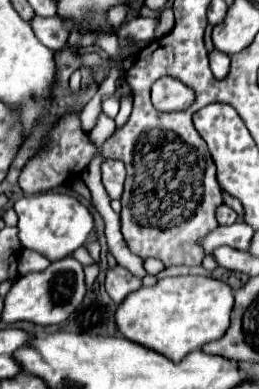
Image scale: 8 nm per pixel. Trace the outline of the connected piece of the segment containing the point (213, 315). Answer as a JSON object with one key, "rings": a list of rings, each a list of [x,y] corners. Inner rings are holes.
{"rings":[[[164,277],[154,287],[140,287],[138,291],[130,293],[118,305],[114,321],[116,321],[118,333],[124,339],[138,343],[146,349],[152,349],[152,351],[168,357],[170,361],[178,363],[178,361],[182,361],[182,357],[186,357],[186,353],[202,349],[202,345],[216,341],[218,337],[222,337],[222,333],[226,333],[226,329],[230,325],[230,309],[232,307],[234,307],[232,289],[218,279],[212,279],[212,277]]]}

